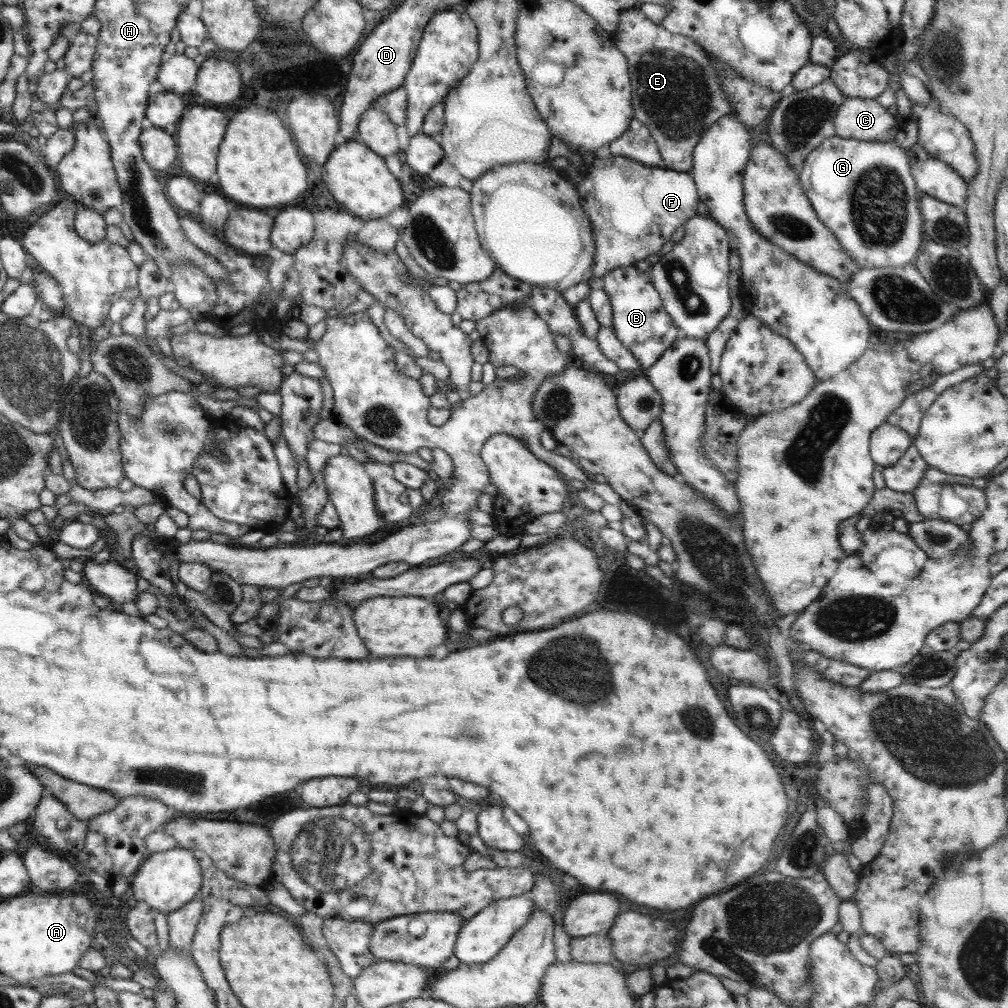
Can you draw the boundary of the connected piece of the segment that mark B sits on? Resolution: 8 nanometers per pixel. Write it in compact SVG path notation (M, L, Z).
M619 266L604 274L602 281L612 303L613 329L617 339L638 359L644 370L649 369L662 353L678 338L678 327L663 308L651 274L632 266Z

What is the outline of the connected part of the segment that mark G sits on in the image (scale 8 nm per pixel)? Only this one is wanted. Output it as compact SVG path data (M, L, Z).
M834 136L818 145L807 156L805 169L799 171L800 184L804 186L820 222L830 228L840 246L855 258L862 269L906 266L915 260L922 246L921 193L912 177L907 151L898 146L900 140L901 136L897 136L892 141L864 142Z

